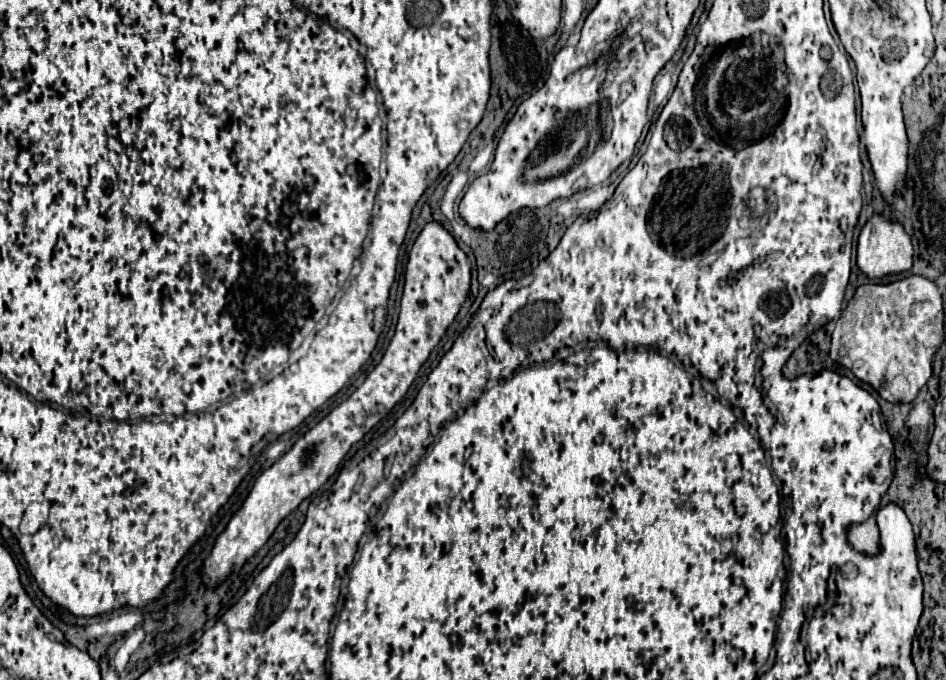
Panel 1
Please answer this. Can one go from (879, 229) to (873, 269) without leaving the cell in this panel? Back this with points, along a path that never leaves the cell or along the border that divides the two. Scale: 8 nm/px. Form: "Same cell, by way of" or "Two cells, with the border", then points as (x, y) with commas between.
Same cell, by way of (881, 263)

